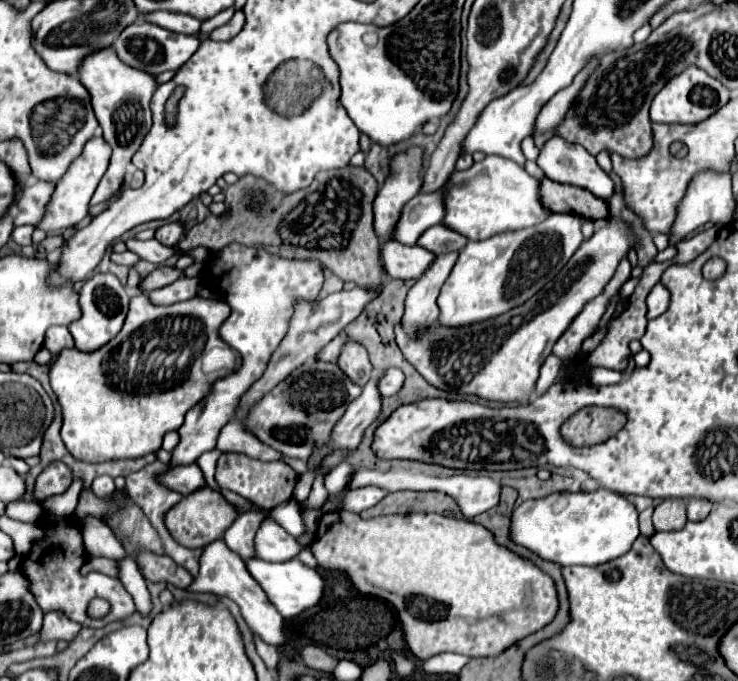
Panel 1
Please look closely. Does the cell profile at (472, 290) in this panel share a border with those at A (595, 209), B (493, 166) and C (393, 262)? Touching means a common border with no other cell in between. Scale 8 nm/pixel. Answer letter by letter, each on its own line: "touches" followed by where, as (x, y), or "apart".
A: touches (568, 212)
B: touches (510, 230)
C: apart

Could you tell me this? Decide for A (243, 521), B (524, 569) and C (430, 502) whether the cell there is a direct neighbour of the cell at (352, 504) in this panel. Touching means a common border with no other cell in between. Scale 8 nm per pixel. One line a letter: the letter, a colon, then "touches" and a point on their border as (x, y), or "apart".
A: apart
B: touches (349, 511)
C: touches (372, 506)

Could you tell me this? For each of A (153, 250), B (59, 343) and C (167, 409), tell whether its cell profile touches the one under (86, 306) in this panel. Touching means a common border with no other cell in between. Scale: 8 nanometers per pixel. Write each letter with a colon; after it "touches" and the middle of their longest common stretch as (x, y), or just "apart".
A: apart
B: touches (71, 335)
C: touches (109, 339)

